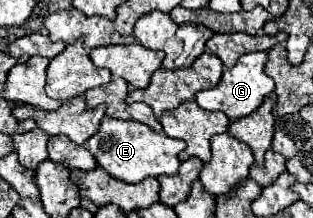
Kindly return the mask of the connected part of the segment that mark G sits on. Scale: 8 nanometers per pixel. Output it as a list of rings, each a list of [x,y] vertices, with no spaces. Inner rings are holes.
[[[246,53],[246,55],[242,55],[242,59],[238,59],[238,63],[234,67],[224,71],[224,75],[222,75],[222,79],[216,87],[200,91],[194,97],[196,103],[206,111],[226,113],[230,121],[236,121],[238,117],[250,115],[264,101],[264,97],[274,91],[274,81],[264,73],[264,63],[266,63],[266,53]]]

